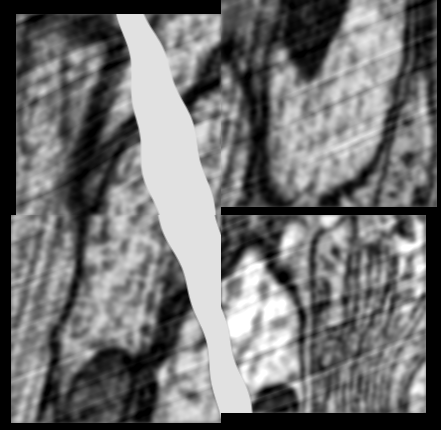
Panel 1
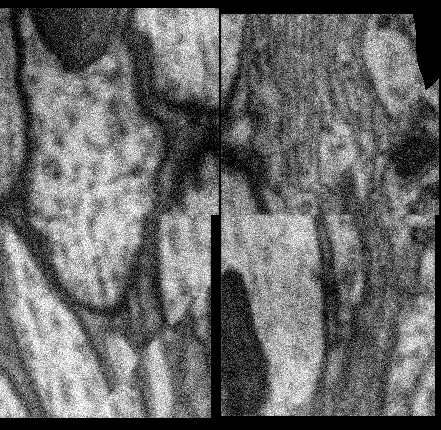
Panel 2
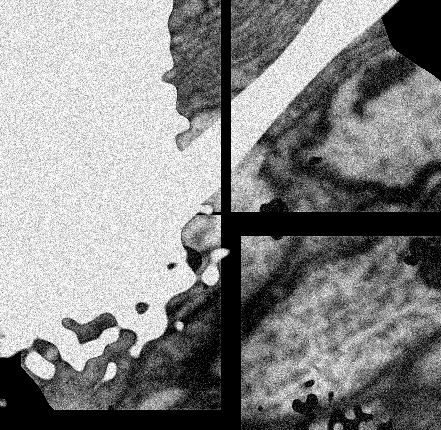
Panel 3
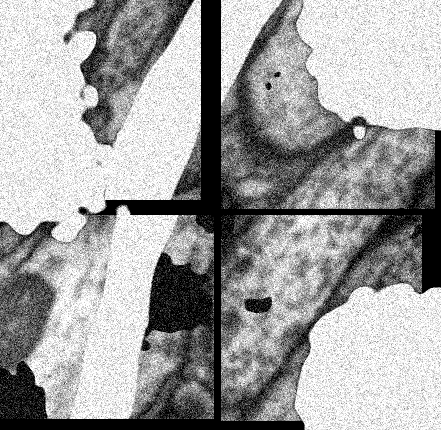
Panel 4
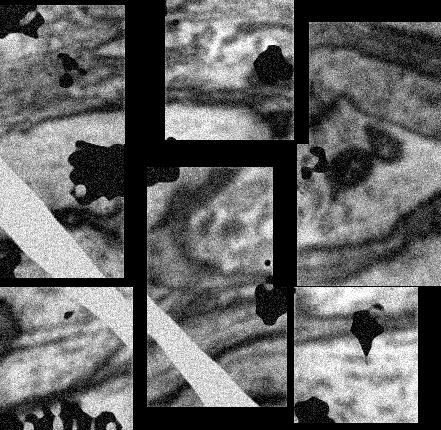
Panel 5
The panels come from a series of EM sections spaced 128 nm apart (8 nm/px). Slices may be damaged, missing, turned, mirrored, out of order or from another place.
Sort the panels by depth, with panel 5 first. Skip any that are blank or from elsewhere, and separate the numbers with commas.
5, 3, 2, 1, 4

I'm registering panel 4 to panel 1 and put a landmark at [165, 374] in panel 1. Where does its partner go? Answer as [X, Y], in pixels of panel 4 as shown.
[168, 348]

